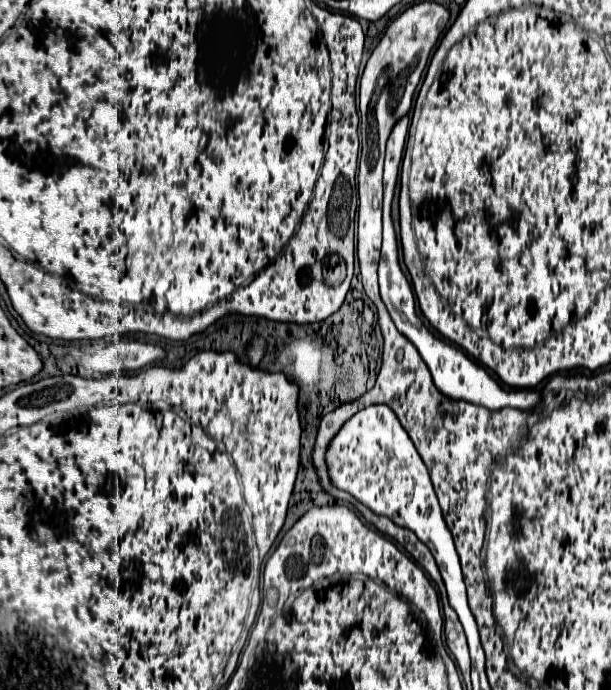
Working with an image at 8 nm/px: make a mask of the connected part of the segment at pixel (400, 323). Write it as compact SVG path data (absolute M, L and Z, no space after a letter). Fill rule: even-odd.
M399 118L397 126L393 126L391 136L387 140L387 152L385 152L385 174L383 174L383 248L381 248L381 260L379 260L379 288L381 288L381 298L397 326L397 330L409 338L415 348L419 350L421 358L425 360L427 368L431 370L433 376L433 384L437 386L437 390L445 396L449 396L451 400L465 400L477 406L485 406L489 410L501 410L501 408L517 408L517 410L533 410L541 404L541 392L537 390L513 390L513 388L505 388L499 386L499 382L495 378L491 378L487 374L485 368L481 368L479 364L475 364L465 352L461 352L459 348L447 344L445 340L439 340L429 326L417 316L415 312L415 296L411 290L409 280L405 278L401 266L399 266L399 254L397 254L397 238L395 238L395 230L393 230L393 222L391 222L391 200L393 200L393 192L395 192L395 184L397 184L397 176L399 176L399 166L401 166L401 158L403 158L403 146L405 146L405 136L409 130L409 118Z

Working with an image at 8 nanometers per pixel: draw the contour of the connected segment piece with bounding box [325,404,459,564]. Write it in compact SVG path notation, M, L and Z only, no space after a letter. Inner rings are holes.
M373 404L349 418L331 438L325 452L329 480L335 488L349 492L371 512L391 518L397 526L409 528L429 546L437 564L459 564L459 556L445 526L429 472L401 426L395 412L385 404Z

